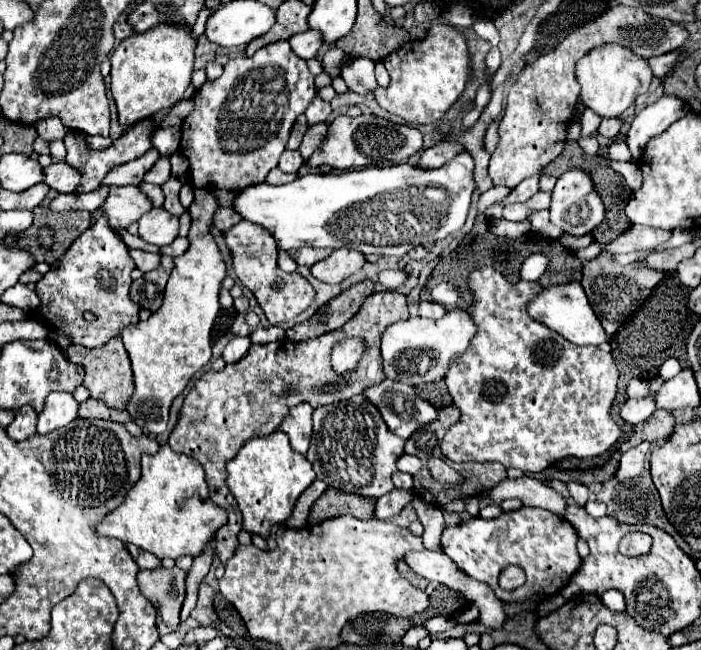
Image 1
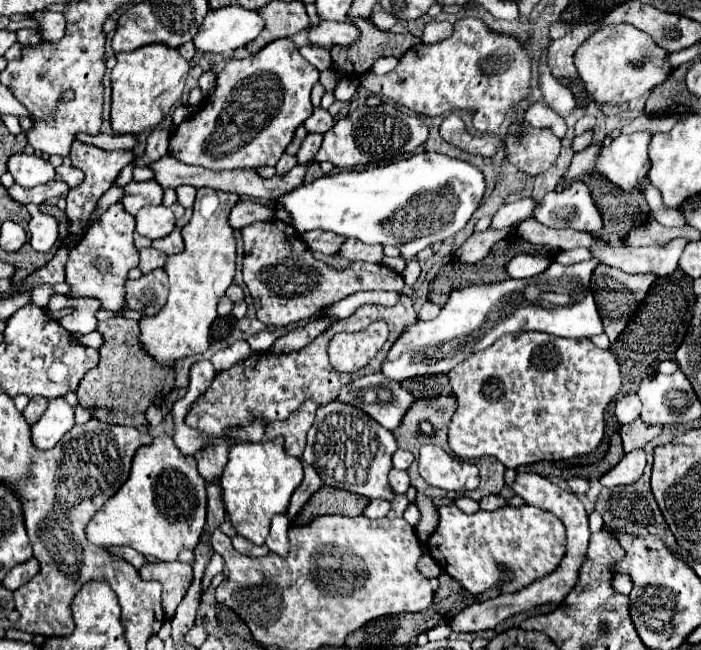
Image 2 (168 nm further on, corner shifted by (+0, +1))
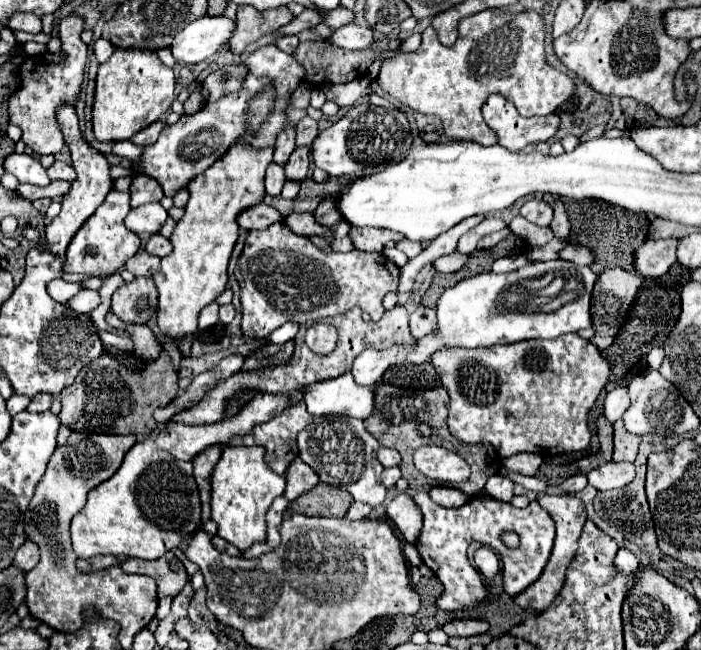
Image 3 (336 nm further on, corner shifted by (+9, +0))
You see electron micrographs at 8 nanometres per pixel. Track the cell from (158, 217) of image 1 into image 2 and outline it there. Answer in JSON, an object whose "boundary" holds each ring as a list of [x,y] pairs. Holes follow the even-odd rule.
{"boundary":[[[146,206],[146,208],[140,208],[136,214],[138,234],[150,240],[168,236],[174,230],[174,224],[176,224],[176,218],[172,210],[166,206]]]}

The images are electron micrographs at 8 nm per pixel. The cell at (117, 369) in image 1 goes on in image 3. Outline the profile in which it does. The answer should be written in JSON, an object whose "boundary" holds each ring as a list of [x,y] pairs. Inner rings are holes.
{"boundary":[[[161,351],[161,357],[151,363],[143,363],[139,369],[129,369],[121,361],[117,361],[111,353],[101,353],[99,359],[95,359],[91,365],[81,369],[79,377],[69,385],[65,391],[61,391],[61,413],[59,421],[61,425],[71,427],[71,431],[83,431],[83,433],[113,433],[113,435],[137,435],[147,437],[155,431],[157,421],[153,419],[153,411],[157,407],[165,407],[171,403],[177,395],[177,371],[167,355],[167,351]]]}

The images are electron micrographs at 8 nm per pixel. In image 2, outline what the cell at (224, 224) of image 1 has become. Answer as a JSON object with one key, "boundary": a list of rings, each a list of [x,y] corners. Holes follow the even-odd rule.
{"boundary":[[[248,200],[248,202],[238,202],[234,208],[232,208],[232,212],[230,212],[230,216],[228,216],[228,220],[230,220],[230,226],[234,228],[234,230],[240,230],[240,228],[244,228],[244,226],[248,226],[248,224],[252,224],[252,222],[262,222],[262,220],[270,220],[272,218],[272,210],[268,208],[268,206],[264,206],[264,204],[258,204],[258,202],[252,202],[252,200]]]}

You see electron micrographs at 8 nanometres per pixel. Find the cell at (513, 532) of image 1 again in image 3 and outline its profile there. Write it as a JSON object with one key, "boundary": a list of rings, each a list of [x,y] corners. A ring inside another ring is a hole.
{"boundary":[[[417,491],[413,495],[413,501],[423,511],[423,529],[417,537],[417,549],[423,559],[423,563],[435,573],[435,577],[443,583],[445,591],[435,601],[437,609],[443,611],[457,611],[457,609],[469,609],[479,603],[485,603],[491,593],[487,585],[481,579],[481,573],[469,563],[467,559],[467,547],[471,541],[479,541],[493,551],[503,551],[503,591],[509,597],[517,597],[521,591],[525,591],[531,583],[539,579],[543,573],[555,539],[555,525],[551,515],[537,503],[531,501],[525,509],[517,509],[511,503],[503,503],[499,499],[493,499],[489,495],[483,497],[471,497],[465,505],[457,509],[445,509],[431,501],[427,491]],[[503,531],[515,531],[521,539],[517,549],[509,549],[501,541]]]}

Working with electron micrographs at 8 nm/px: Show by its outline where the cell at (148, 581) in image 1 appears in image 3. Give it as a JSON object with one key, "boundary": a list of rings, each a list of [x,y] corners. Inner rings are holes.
{"boundary":[[[171,551],[165,553],[165,557],[161,557],[157,561],[125,559],[121,563],[121,569],[125,573],[139,573],[139,575],[153,577],[159,585],[159,597],[165,597],[165,595],[175,597],[177,593],[181,593],[181,589],[189,581],[183,563]]]}

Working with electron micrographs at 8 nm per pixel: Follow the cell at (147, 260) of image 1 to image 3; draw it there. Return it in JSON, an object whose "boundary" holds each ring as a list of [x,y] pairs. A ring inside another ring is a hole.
{"boundary":[[[137,251],[127,263],[125,269],[131,271],[135,277],[153,277],[153,273],[157,273],[157,269],[161,267],[161,259],[155,255],[149,255],[147,251]]]}

